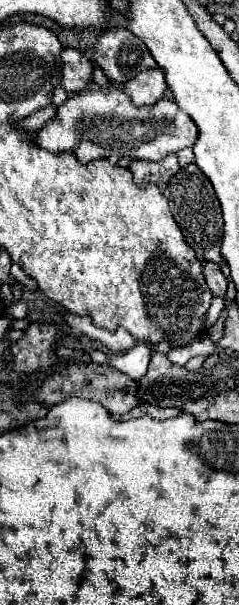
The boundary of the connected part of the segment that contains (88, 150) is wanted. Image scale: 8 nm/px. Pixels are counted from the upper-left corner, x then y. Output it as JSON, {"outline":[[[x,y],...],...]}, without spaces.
{"outline":[[[119,87],[85,89],[57,107],[51,121],[47,121],[33,137],[35,145],[49,153],[73,153],[79,163],[87,165],[97,159],[149,159],[161,161],[169,153],[193,147],[197,141],[197,125],[171,99],[159,99],[151,107],[137,107],[131,97]]]}

